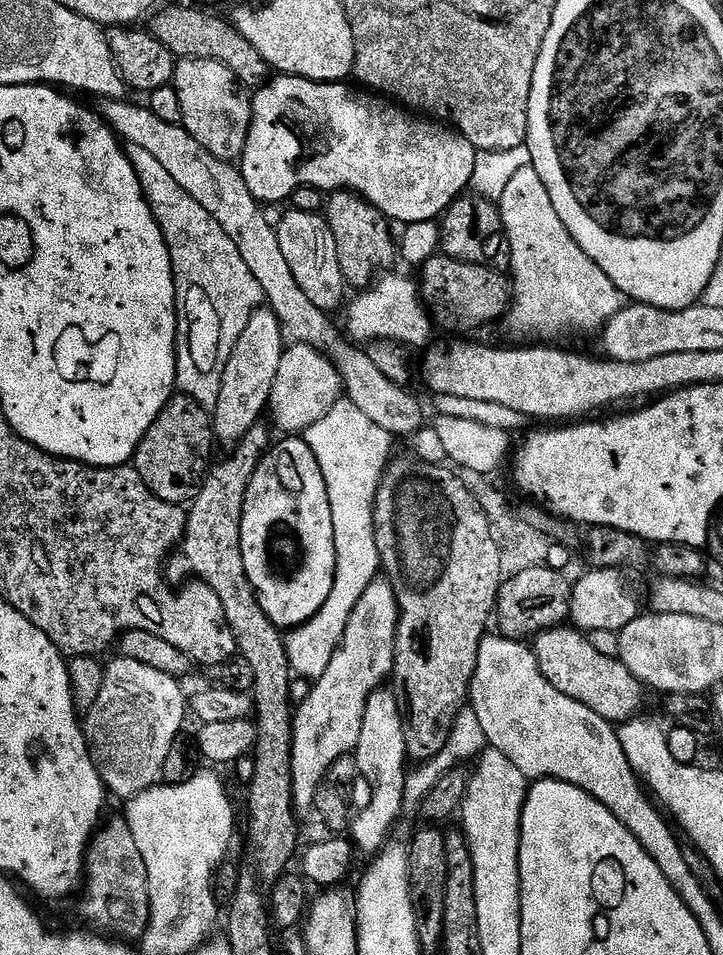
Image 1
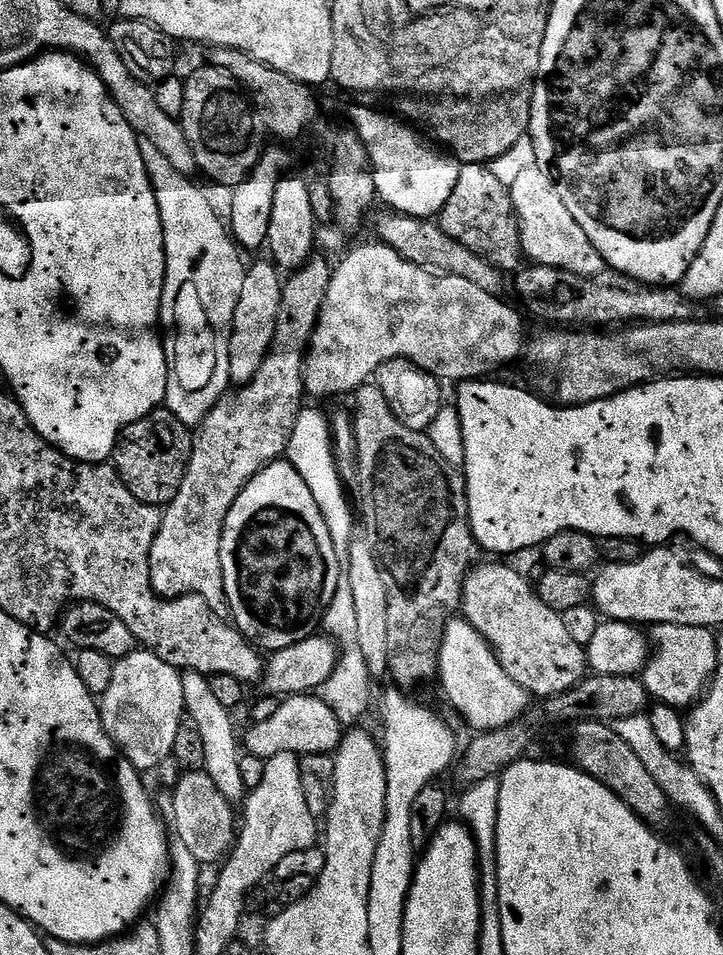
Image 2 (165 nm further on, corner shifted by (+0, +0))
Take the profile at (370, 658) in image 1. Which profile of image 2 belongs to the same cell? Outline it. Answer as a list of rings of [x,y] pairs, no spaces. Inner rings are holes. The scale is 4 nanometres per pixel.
[[[283,752],[277,756],[267,757],[266,774],[262,774],[262,782],[258,782],[258,786],[247,793],[242,807],[244,807],[244,824],[242,820],[235,840],[240,852],[235,849],[231,851],[236,856],[236,864],[232,864],[236,872],[228,868],[228,876],[224,876],[224,884],[218,884],[220,896],[240,896],[240,892],[245,892],[244,888],[251,893],[252,890],[248,884],[259,885],[263,881],[263,876],[272,874],[278,862],[281,862],[286,854],[297,853],[298,850],[309,849],[318,844],[318,832],[316,836],[318,820],[310,814],[310,806],[306,806],[306,798],[302,794],[300,760],[295,752]]]

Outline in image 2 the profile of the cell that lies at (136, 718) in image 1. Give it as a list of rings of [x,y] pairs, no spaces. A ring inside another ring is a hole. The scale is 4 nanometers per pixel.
[[[137,650],[129,653],[128,656],[122,657],[121,660],[115,661],[116,669],[114,670],[114,678],[110,682],[110,690],[106,690],[106,694],[99,701],[100,705],[100,717],[104,723],[104,728],[112,736],[112,741],[116,744],[117,749],[125,756],[127,763],[133,768],[140,769],[141,773],[148,774],[151,768],[156,768],[165,759],[166,761],[171,757],[172,747],[174,746],[174,738],[178,735],[178,726],[180,720],[183,718],[185,713],[184,702],[183,702],[183,678],[181,669],[176,668],[173,664],[167,664],[162,658],[158,658],[155,652],[147,650]]]

